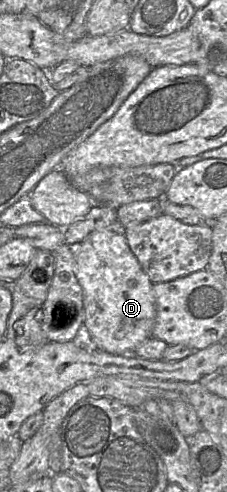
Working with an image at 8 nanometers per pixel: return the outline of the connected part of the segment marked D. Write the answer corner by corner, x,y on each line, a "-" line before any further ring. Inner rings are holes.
118,223
114,227
95,231
75,247
76,276
83,290
85,311
84,331
77,341
82,345
93,345
112,355
133,354
140,344
152,337
156,317
154,284
132,252
124,229

